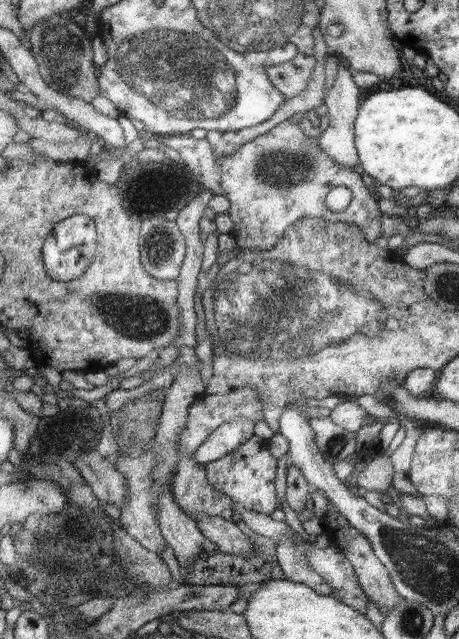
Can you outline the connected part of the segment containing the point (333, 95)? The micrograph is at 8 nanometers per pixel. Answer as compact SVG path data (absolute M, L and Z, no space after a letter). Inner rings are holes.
M332 51L330 54L338 60L338 72L334 85L325 98L324 105L327 107L327 116L329 116L331 122L319 138L319 147L323 148L323 151L329 154L338 164L354 169L355 165L358 164L358 152L354 144L354 124L359 114L359 106L361 106L359 87L353 81L352 70L343 56L338 56Z

